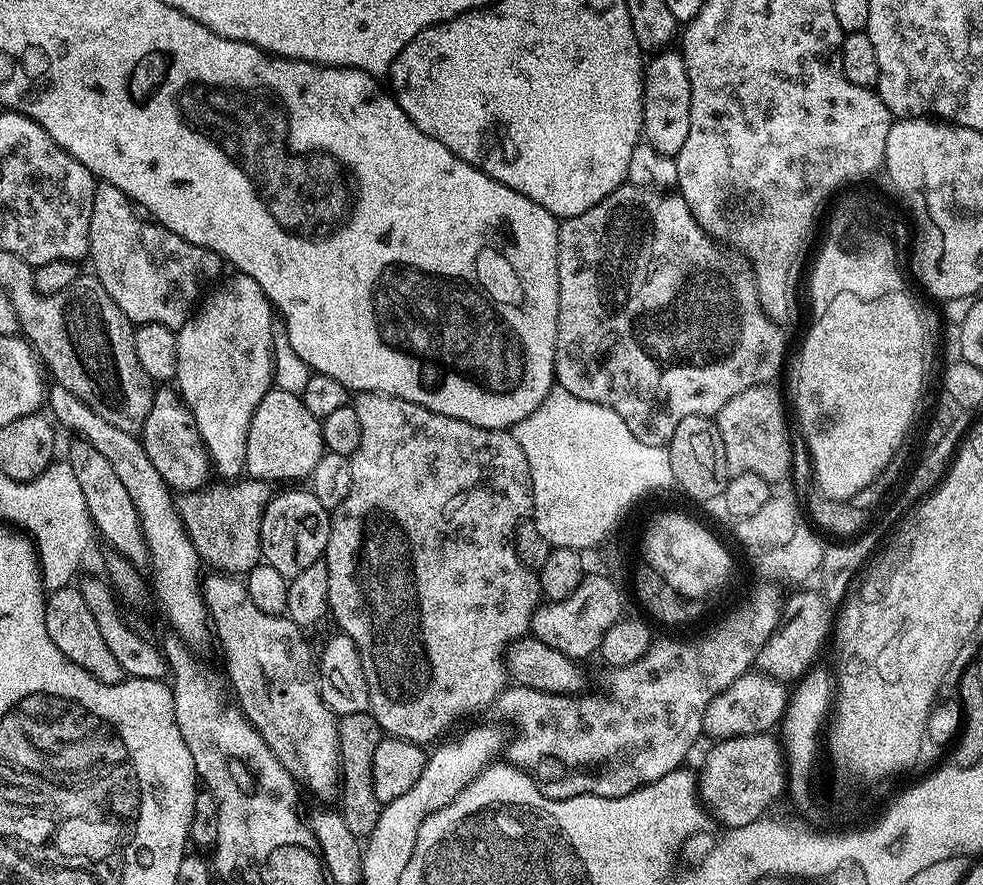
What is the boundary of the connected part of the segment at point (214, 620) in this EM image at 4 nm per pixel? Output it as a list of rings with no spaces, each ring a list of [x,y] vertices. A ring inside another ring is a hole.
[[[212,574],[212,577],[205,579],[202,584],[202,591],[204,594],[204,604],[206,607],[208,607],[208,614],[210,617],[210,624],[211,627],[214,629],[214,636],[216,639],[216,636],[218,639],[220,639],[220,648],[222,651],[224,651],[224,664],[226,667],[228,667],[228,680],[227,683],[230,685],[232,683],[232,688],[234,691],[236,691],[236,697],[234,696],[235,703],[238,705],[239,709],[241,712],[244,713],[244,717],[249,720],[253,726],[258,730],[258,734],[262,737],[262,739],[266,742],[266,746],[270,746],[270,750],[272,753],[276,755],[278,758],[278,762],[282,762],[282,766],[286,766],[286,770],[288,771],[289,774],[291,774],[294,779],[296,779],[297,782],[302,782],[303,787],[304,784],[306,787],[309,788],[310,791],[313,792],[314,795],[317,796],[318,799],[320,800],[332,800],[335,801],[337,797],[339,797],[340,794],[340,747],[338,746],[338,717],[335,712],[330,711],[328,707],[326,706],[326,702],[322,698],[322,694],[320,693],[320,682],[318,679],[318,664],[317,661],[314,659],[314,648],[312,652],[312,648],[310,645],[308,645],[308,640],[305,635],[305,633],[301,630],[301,628],[295,624],[294,621],[289,620],[287,618],[281,618],[278,616],[271,616],[270,614],[262,614],[262,610],[258,610],[258,606],[254,606],[254,602],[250,602],[250,594],[246,591],[246,589],[243,586],[243,583],[239,579],[233,578],[231,575],[228,574]]]

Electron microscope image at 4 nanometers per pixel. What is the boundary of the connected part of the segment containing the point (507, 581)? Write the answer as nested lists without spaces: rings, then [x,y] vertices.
[[[381,392],[355,393],[354,407],[358,423],[362,426],[362,442],[358,442],[358,450],[350,458],[350,494],[346,494],[346,502],[342,502],[342,506],[331,509],[330,538],[322,557],[330,574],[328,611],[340,627],[337,629],[343,635],[354,638],[354,646],[358,646],[372,717],[387,735],[428,746],[435,736],[447,730],[452,720],[466,712],[484,708],[491,700],[493,703],[497,699],[506,684],[502,649],[529,631],[532,613],[541,603],[537,573],[522,566],[514,550],[516,527],[522,520],[529,519],[532,511],[530,466],[526,462],[526,454],[522,454],[522,446],[518,446],[511,431],[470,426],[470,422],[462,422],[446,414],[434,414],[418,402],[406,402],[406,398]]]

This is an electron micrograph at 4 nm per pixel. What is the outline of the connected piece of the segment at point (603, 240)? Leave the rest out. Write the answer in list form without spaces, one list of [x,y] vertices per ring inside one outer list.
[[[627,182],[614,189],[606,198],[602,198],[602,202],[590,206],[590,210],[586,210],[577,216],[567,217],[560,224],[560,233],[558,234],[558,332],[556,334],[556,349],[553,352],[555,383],[561,388],[570,390],[570,394],[574,394],[578,398],[598,402],[602,406],[614,410],[614,414],[618,414],[618,418],[622,418],[622,422],[626,422],[626,426],[630,426],[630,434],[634,434],[634,438],[638,438],[638,442],[646,442],[646,446],[665,447],[668,439],[674,434],[674,426],[678,426],[678,422],[682,422],[682,418],[690,418],[691,416],[715,417],[716,413],[722,410],[722,406],[726,406],[726,402],[730,402],[730,398],[734,398],[734,394],[742,394],[742,390],[753,388],[759,384],[772,384],[775,381],[775,376],[780,372],[780,367],[784,364],[784,332],[780,329],[783,327],[777,321],[770,320],[762,310],[753,277],[748,274],[739,276],[736,272],[727,272],[723,262],[720,261],[719,254],[716,253],[715,247],[717,248],[717,245],[700,229],[696,219],[690,214],[686,202],[679,194],[663,194],[661,191],[639,188],[636,184]]]

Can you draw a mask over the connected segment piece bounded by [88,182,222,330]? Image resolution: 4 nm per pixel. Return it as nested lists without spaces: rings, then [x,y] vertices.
[[[103,182],[97,183],[94,190],[88,256],[96,279],[106,286],[106,294],[118,302],[118,310],[133,325],[158,322],[158,326],[173,330],[179,330],[188,321],[205,291],[204,284],[210,283],[222,267],[219,254],[194,246],[140,215],[118,186]]]

